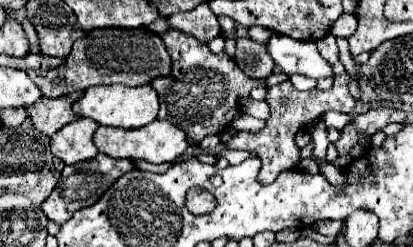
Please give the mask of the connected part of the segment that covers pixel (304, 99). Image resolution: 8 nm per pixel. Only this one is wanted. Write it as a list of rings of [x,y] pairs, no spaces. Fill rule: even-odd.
[[[329,33],[325,35],[323,39],[317,41],[317,49],[319,53],[333,65],[335,69],[335,83],[329,91],[319,91],[319,89],[311,89],[311,91],[297,91],[291,81],[285,81],[285,83],[279,83],[279,85],[273,85],[267,89],[267,103],[271,107],[271,117],[267,119],[267,127],[259,133],[247,133],[247,131],[241,131],[237,133],[227,145],[231,149],[245,149],[245,151],[257,151],[259,153],[259,159],[263,163],[261,167],[261,173],[259,173],[259,179],[261,183],[271,183],[281,171],[285,169],[293,169],[297,167],[297,163],[301,161],[299,157],[299,149],[295,145],[295,133],[299,129],[305,127],[307,121],[311,119],[319,119],[321,113],[325,111],[339,111],[339,113],[353,113],[353,107],[355,107],[355,99],[351,97],[349,93],[349,75],[345,73],[341,61],[339,61],[339,55],[337,55],[337,43],[335,43],[335,37]]]

